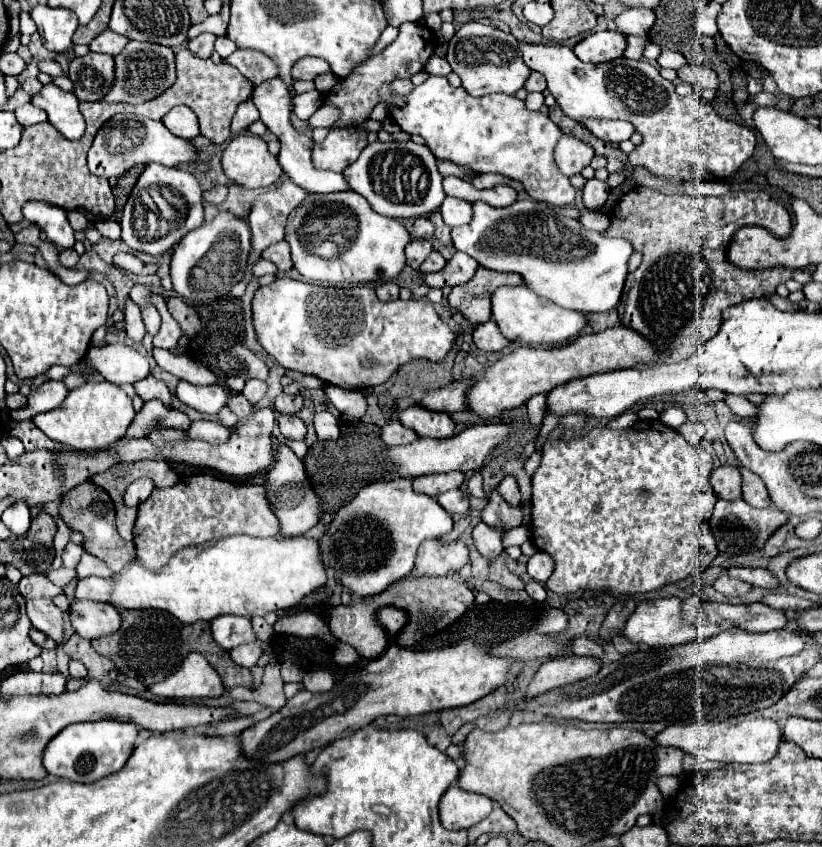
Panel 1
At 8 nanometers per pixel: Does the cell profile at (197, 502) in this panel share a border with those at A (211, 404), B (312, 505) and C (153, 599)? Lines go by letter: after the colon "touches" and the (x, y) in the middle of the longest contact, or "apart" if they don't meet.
A: apart
B: touches (271, 509)
C: touches (200, 544)

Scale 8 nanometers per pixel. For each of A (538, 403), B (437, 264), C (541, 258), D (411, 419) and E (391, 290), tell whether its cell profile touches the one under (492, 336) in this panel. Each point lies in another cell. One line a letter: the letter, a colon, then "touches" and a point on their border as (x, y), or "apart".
A: apart
B: apart
C: apart
D: apart
E: apart

